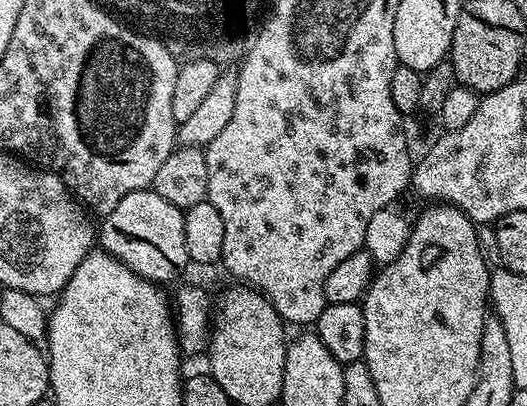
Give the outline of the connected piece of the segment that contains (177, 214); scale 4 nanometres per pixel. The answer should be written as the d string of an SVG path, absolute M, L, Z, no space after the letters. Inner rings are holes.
M153 188L124 195L111 213L101 218L100 245L117 261L123 261L136 275L155 283L174 281L191 264L184 243L184 213L168 199L160 199Z

